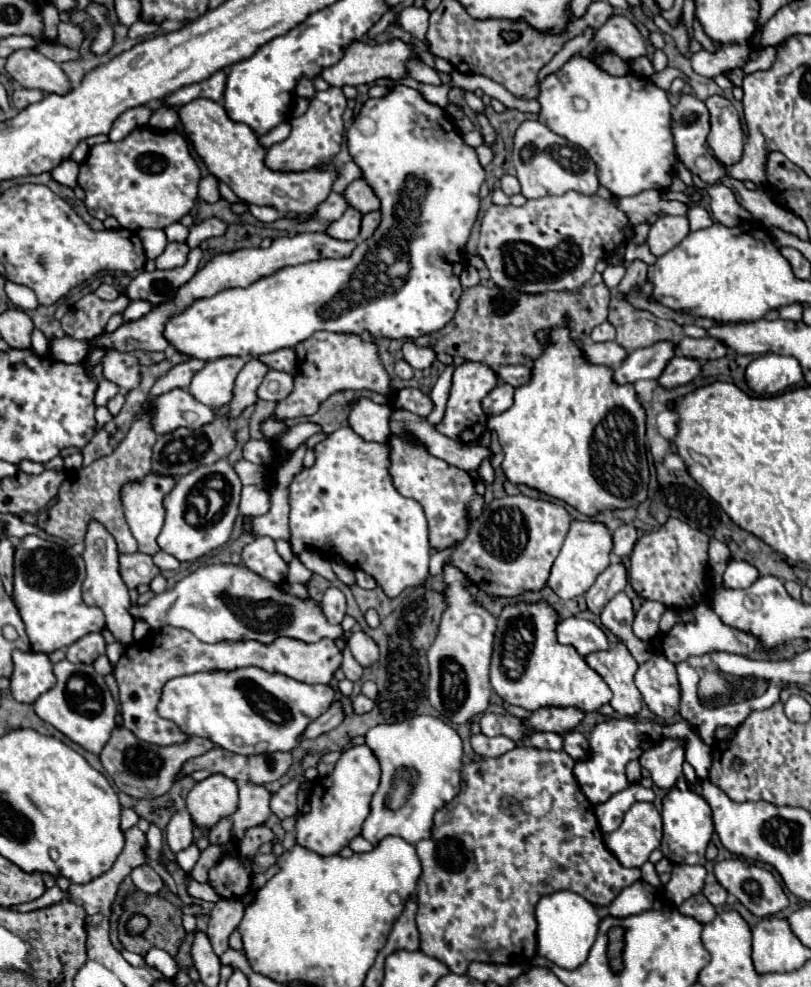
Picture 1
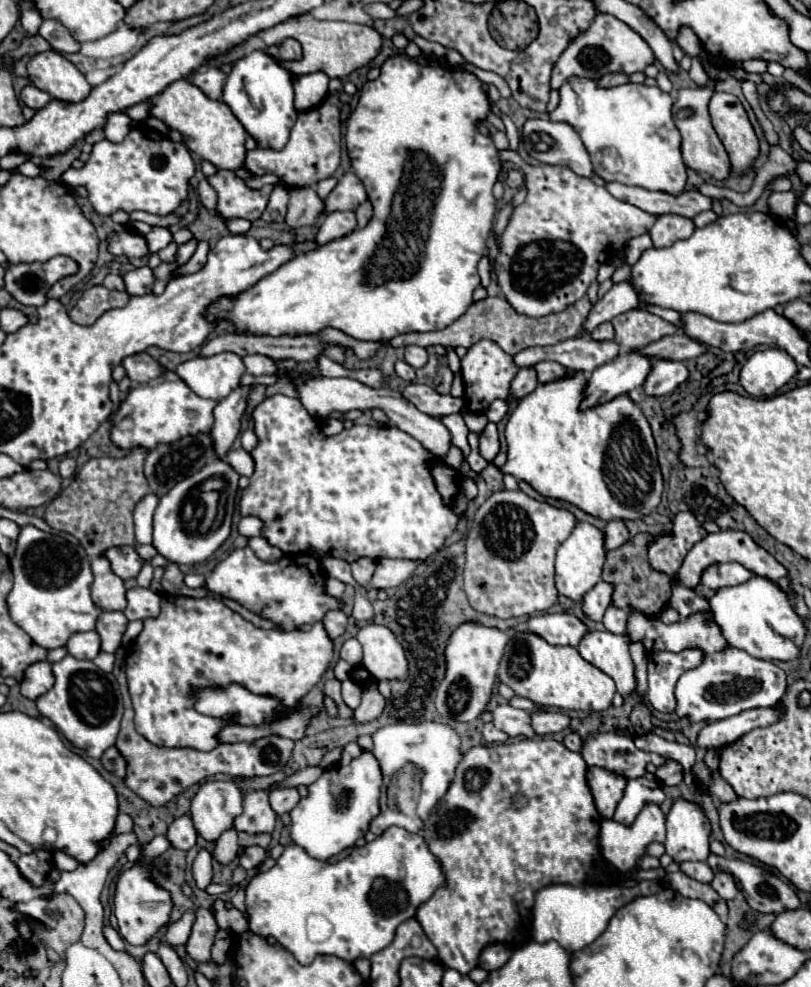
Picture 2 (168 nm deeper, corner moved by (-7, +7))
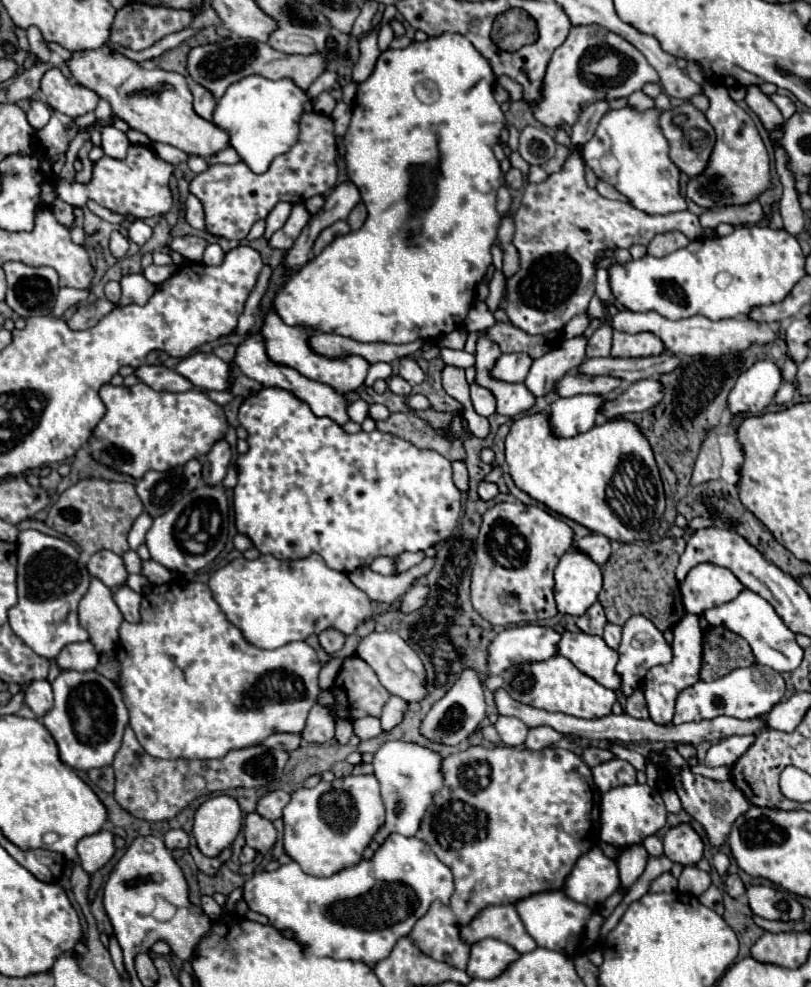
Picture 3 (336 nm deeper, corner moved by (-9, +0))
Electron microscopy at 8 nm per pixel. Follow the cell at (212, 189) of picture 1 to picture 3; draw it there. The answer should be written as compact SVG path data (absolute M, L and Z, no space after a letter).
M187 195L185 199L185 221L199 231L205 229L205 215L201 213L201 201L197 201L197 197L193 195Z

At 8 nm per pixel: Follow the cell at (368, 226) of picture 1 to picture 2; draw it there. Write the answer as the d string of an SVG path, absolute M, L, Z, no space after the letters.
M363 202L363 206L359 206L355 210L355 214L357 214L359 228L365 228L369 224L369 220L373 218L373 206L371 206L371 202Z

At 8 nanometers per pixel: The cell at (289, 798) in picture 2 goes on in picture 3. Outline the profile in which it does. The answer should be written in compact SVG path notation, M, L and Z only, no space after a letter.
M271 791L267 795L263 795L257 803L257 813L269 821L281 819L281 811L283 807L289 803L289 793L285 791Z

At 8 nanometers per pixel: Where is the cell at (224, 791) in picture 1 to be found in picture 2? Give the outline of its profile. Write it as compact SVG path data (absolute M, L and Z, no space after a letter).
M231 780L205 782L191 800L191 818L205 840L217 840L243 812L243 792Z

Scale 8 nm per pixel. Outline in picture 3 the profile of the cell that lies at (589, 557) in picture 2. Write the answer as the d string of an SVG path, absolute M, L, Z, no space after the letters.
M569 549L555 567L555 603L563 615L585 615L601 591L601 567Z

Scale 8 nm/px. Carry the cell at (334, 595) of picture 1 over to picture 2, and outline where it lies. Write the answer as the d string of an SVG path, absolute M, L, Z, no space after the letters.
M329 610L323 618L323 624L325 624L325 630L331 638L337 638L345 632L345 626L347 626L347 614L343 610Z

